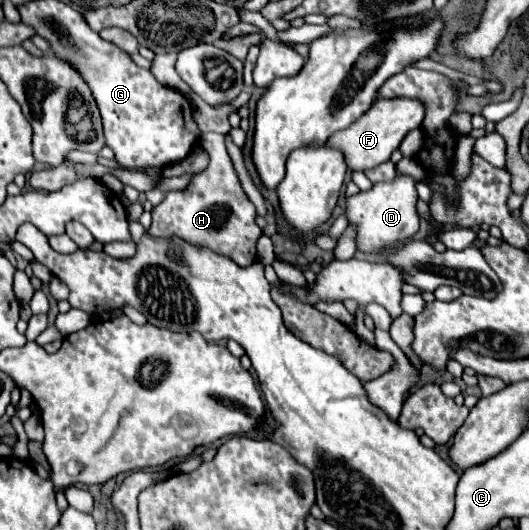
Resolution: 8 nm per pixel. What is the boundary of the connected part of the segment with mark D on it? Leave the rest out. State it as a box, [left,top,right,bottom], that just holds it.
[346,173,418,253]

